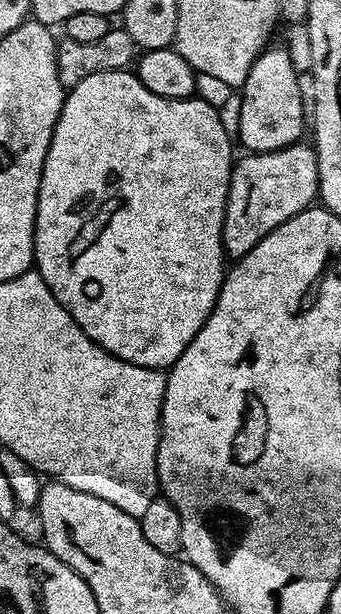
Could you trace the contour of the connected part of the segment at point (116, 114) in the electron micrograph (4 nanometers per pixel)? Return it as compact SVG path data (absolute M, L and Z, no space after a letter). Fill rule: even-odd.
M128 69L98 71L98 75L89 75L82 79L82 83L67 90L40 176L34 231L34 269L42 275L54 299L70 311L74 323L78 323L78 327L82 327L82 331L86 331L86 335L110 355L138 367L167 370L180 358L182 351L186 351L216 306L226 276L222 223L234 164L232 141L226 127L222 127L220 111L215 104L212 106L210 102L203 101L200 95L182 99L154 95L154 91L147 89L135 72Z

